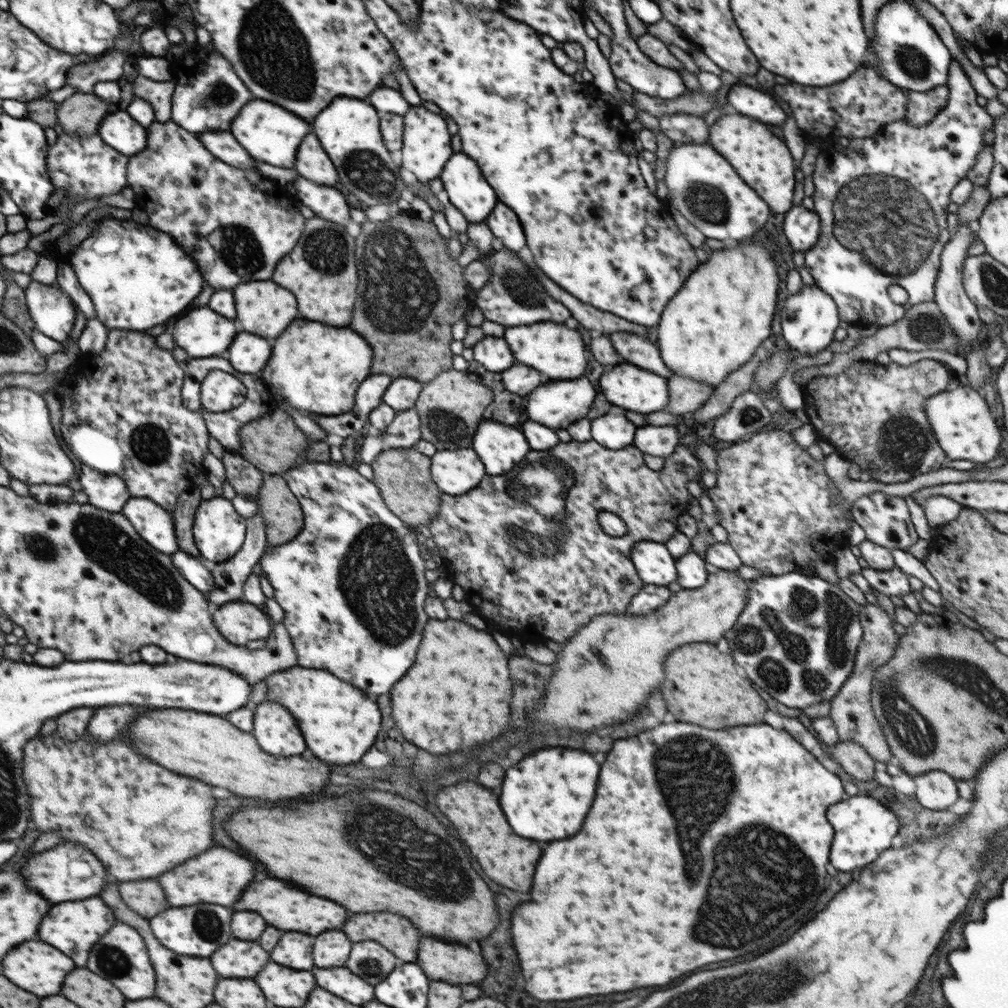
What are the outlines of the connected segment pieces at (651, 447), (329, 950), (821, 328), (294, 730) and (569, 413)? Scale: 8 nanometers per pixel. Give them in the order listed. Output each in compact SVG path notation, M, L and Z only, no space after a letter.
M676 423L672 426L650 426L648 424L636 428L634 446L643 454L652 454L666 458L670 456L678 445L682 432L678 431Z
M328 930L316 936L314 942L314 966L318 968L332 968L332 966L344 966L350 954L352 942L344 936L344 932Z
M816 284L803 285L800 293L790 296L782 309L782 338L788 343L790 352L802 357L814 356L832 343L834 332L840 326L837 304L830 295L822 291Z
M262 702L254 707L252 733L261 748L274 756L296 756L306 750L294 718L286 708L274 702Z
M580 376L576 380L558 380L558 382L548 382L544 386L538 386L534 392L530 392L528 396L528 402L526 402L526 412L528 412L528 418L542 424L542 426L548 426L548 428L568 428L570 424L582 420L592 402L594 402L594 396L596 396L596 390L592 388L592 384Z

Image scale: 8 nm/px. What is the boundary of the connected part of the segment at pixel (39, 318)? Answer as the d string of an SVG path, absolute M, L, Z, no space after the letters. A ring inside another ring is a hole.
M32 280L25 290L26 304L36 329L44 336L64 343L76 321L76 306L57 285Z

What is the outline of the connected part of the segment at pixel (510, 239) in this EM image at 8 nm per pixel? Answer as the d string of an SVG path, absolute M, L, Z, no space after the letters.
M497 201L494 210L485 218L484 222L496 238L502 240L506 249L515 253L526 252L524 229L517 214L504 204Z

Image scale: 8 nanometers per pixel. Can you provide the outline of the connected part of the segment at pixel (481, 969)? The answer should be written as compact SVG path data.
M434 938L420 940L418 964L430 980L448 984L474 984L486 976L486 962L464 946L452 946Z

